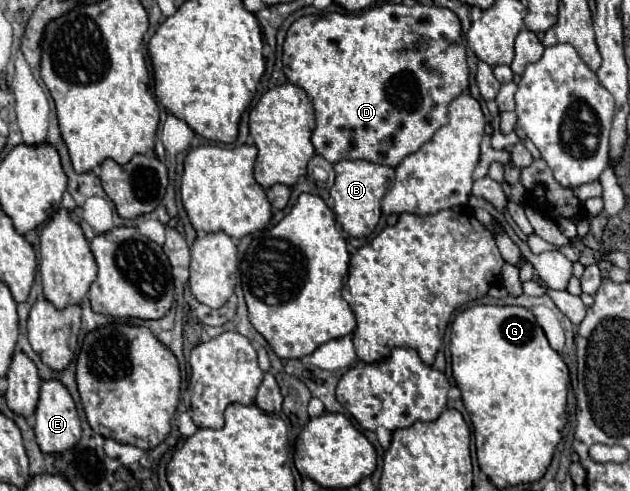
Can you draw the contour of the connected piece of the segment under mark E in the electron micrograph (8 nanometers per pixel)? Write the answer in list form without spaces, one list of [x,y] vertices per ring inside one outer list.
[[[58,379],[42,381],[40,399],[38,399],[34,415],[36,415],[36,425],[34,425],[36,441],[44,453],[62,453],[78,443],[82,429],[80,429],[76,403],[74,403],[70,391],[66,389],[66,385],[62,385]]]

